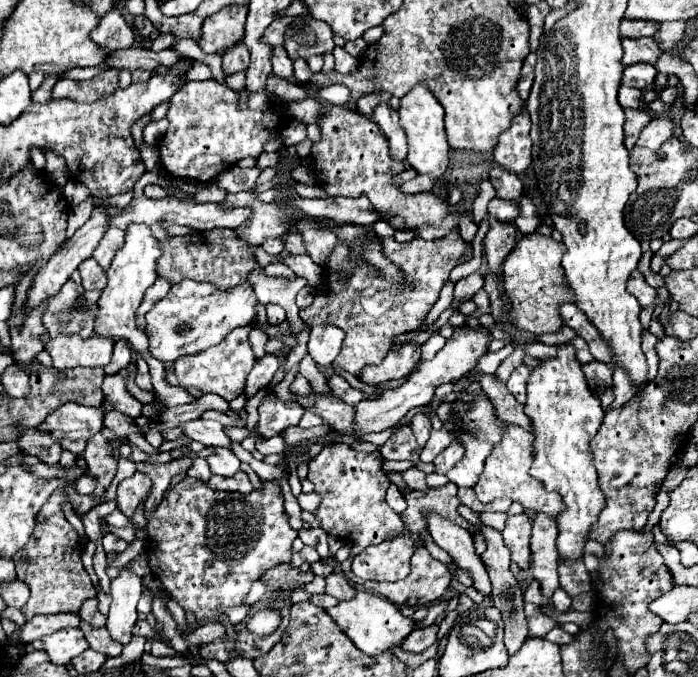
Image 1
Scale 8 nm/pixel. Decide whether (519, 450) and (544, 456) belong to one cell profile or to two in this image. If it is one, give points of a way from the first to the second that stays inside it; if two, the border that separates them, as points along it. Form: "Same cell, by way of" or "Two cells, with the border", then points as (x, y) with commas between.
Two cells, with the border (534, 433), (534, 442), (531, 446), (531, 450), (534, 451), (534, 460), (529, 474), (533, 478), (540, 480), (548, 491), (558, 492), (566, 507)

